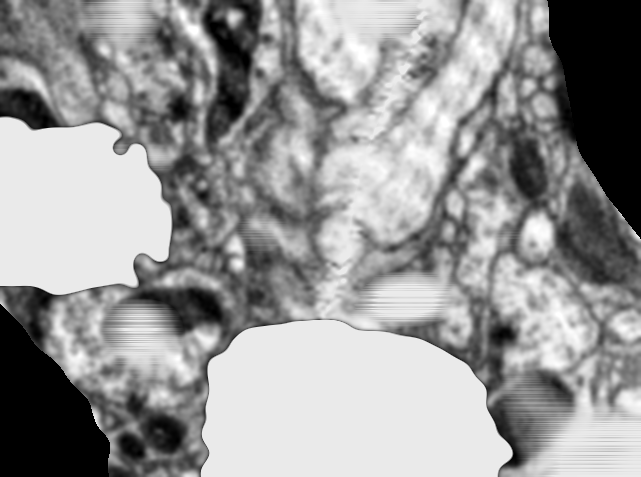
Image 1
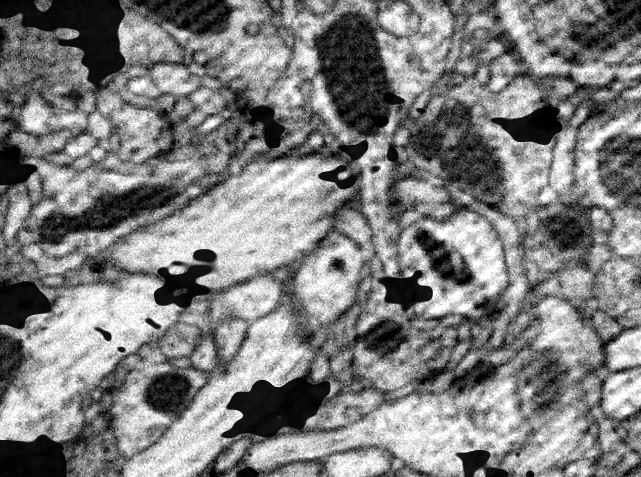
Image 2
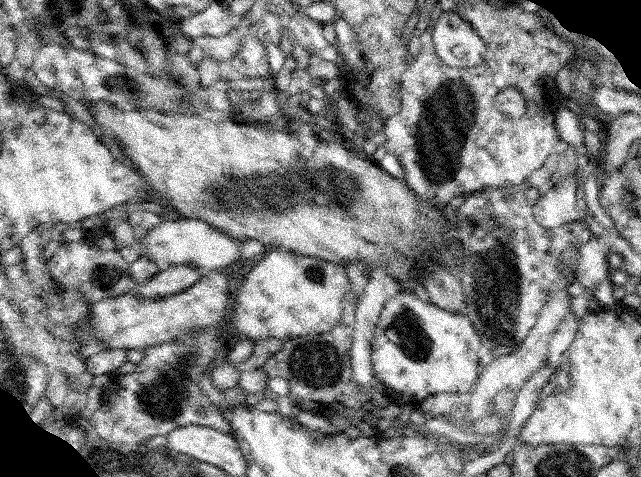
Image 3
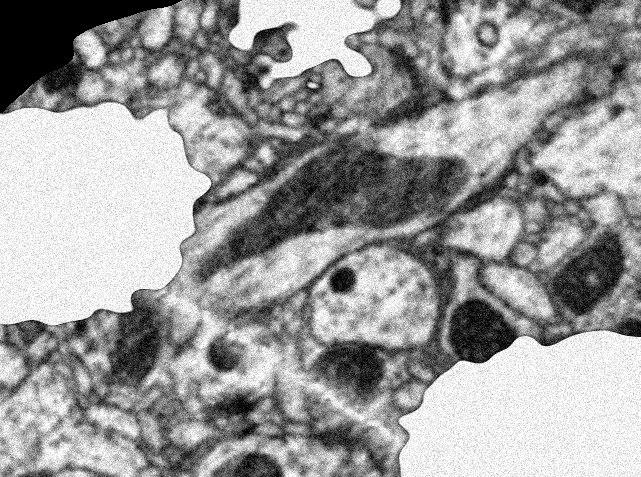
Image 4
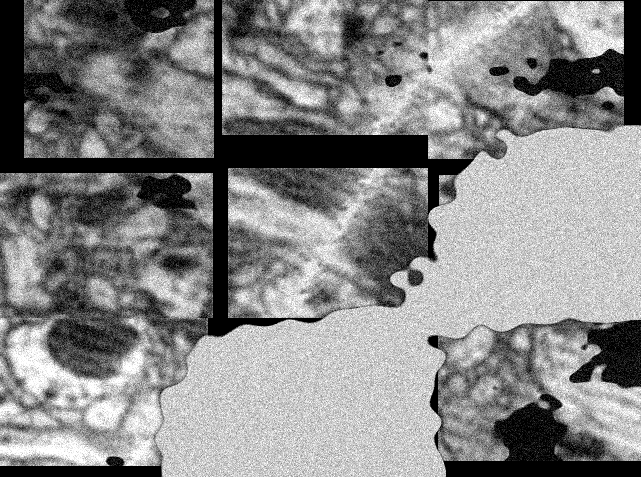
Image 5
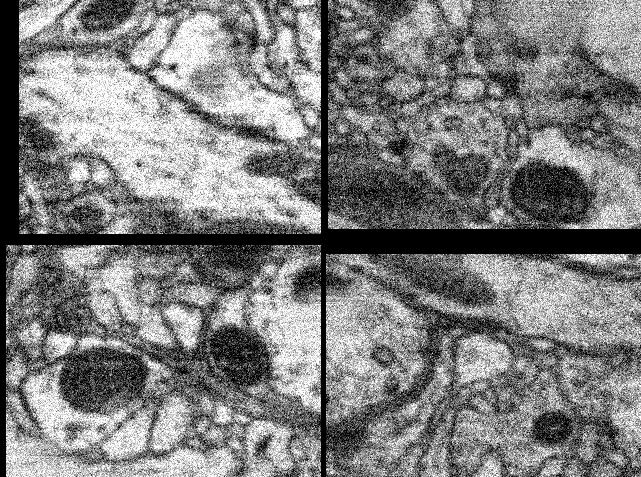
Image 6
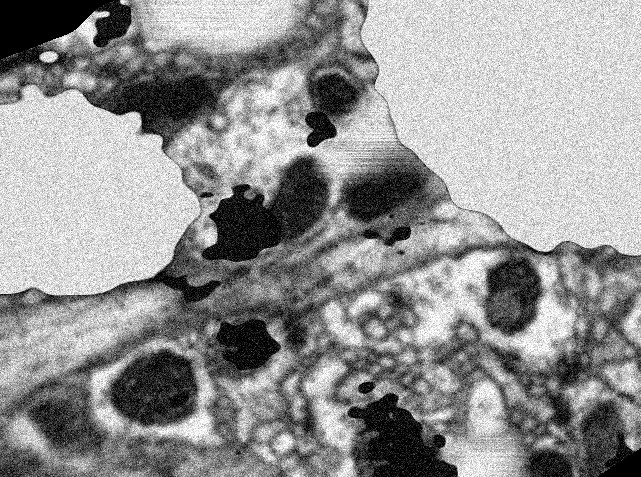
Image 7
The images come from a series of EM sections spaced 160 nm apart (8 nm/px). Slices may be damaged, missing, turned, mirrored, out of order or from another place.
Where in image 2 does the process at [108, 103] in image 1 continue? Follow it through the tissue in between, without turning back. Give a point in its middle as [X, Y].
[176, 80]

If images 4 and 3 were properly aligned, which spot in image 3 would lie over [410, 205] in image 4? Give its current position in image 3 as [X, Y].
[235, 209]

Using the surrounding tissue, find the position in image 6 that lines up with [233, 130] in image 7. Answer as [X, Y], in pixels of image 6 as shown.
[337, 392]

